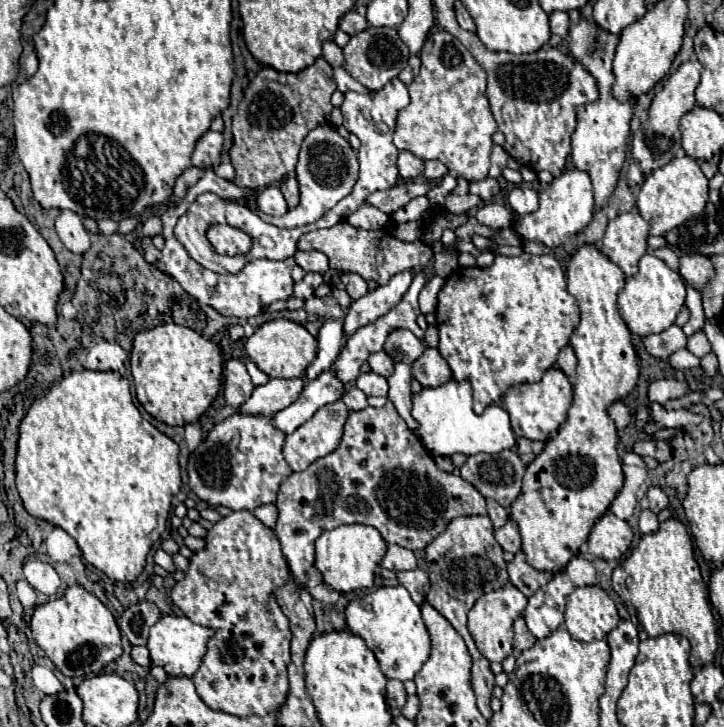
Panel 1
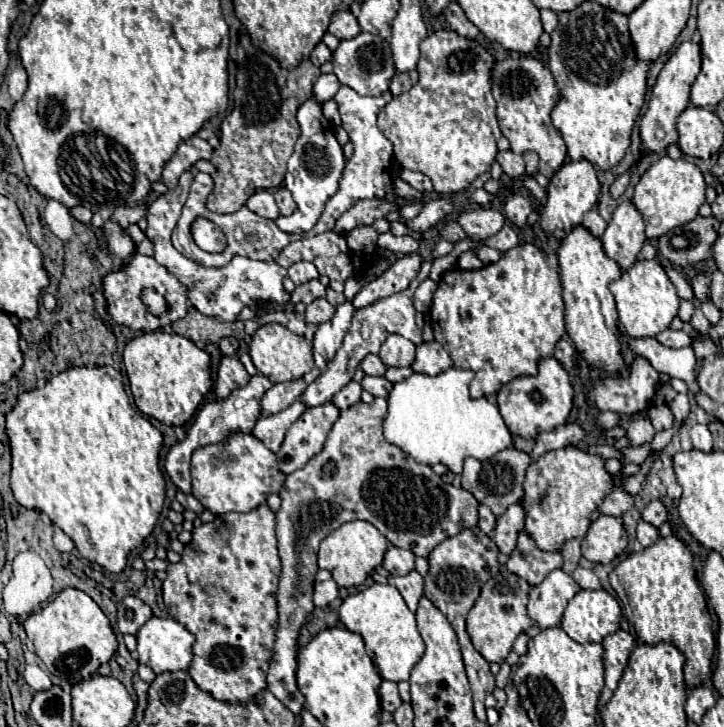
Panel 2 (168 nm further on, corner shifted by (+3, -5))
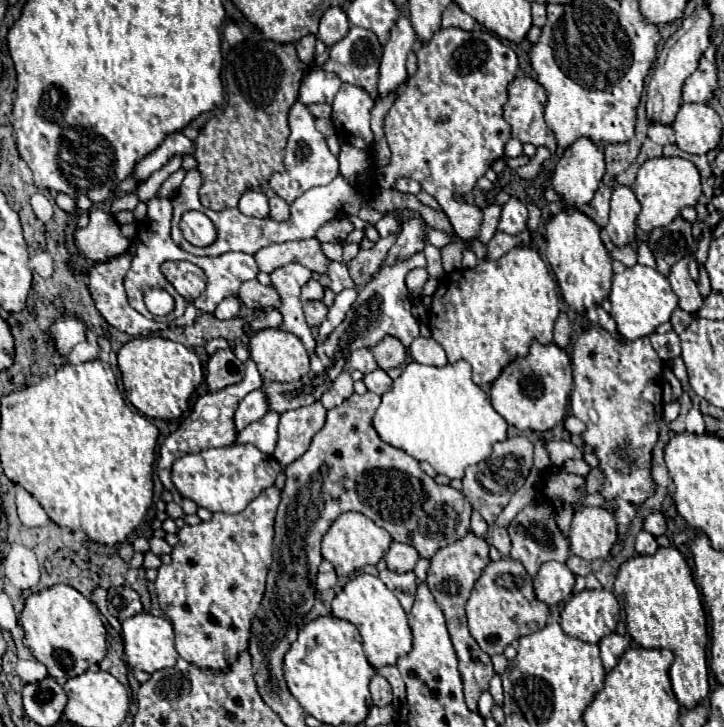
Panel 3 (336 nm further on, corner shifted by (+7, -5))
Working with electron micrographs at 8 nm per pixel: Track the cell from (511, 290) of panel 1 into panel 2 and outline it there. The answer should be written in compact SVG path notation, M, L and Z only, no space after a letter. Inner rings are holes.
M532 244L516 246L508 250L504 258L482 266L480 270L452 268L444 272L438 290L434 292L430 318L436 342L450 354L454 368L474 372L474 382L470 386L470 396L474 400L498 394L504 384L518 376L536 376L540 360L550 358L554 346L566 334L560 276Z

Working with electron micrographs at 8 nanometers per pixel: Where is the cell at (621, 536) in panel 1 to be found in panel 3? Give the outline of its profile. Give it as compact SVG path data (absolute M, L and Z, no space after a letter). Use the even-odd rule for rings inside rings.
M582 506L574 512L568 538L572 554L588 562L606 558L618 540L616 520L602 506Z

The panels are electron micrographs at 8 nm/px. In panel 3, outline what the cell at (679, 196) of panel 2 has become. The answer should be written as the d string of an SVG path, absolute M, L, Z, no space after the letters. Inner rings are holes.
M664 156L646 160L642 164L632 190L638 202L642 204L642 210L636 222L644 232L650 232L652 228L658 228L658 226L668 226L682 208L696 206L698 198L702 196L698 168L686 158L664 158Z

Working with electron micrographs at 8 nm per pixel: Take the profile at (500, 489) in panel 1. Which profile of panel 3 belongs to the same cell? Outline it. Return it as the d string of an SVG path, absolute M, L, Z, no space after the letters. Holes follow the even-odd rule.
M514 436L514 438L506 438L504 442L496 442L494 452L490 454L488 460L482 460L480 464L466 468L466 476L462 478L462 484L464 484L462 492L472 504L472 508L478 510L490 526L494 526L496 516L502 512L502 508L508 504L512 494L528 478L532 468L532 454L534 454L532 440L526 436Z

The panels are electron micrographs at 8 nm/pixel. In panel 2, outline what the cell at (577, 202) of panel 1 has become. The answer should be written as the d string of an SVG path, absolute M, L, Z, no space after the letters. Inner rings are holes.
M580 160L580 162L564 164L554 174L554 178L550 180L550 184L546 188L548 202L540 214L540 228L544 230L546 236L552 236L556 230L570 232L572 228L580 226L584 214L594 208L594 204L598 202L598 194L600 194L600 182L598 182L596 170L592 168L590 162Z

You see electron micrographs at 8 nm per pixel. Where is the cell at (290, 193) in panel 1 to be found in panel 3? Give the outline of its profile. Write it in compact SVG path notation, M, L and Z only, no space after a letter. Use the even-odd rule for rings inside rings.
M272 196L270 198L270 218L276 222L282 222L282 220L288 220L288 216L290 216L288 202L284 202L280 196Z

